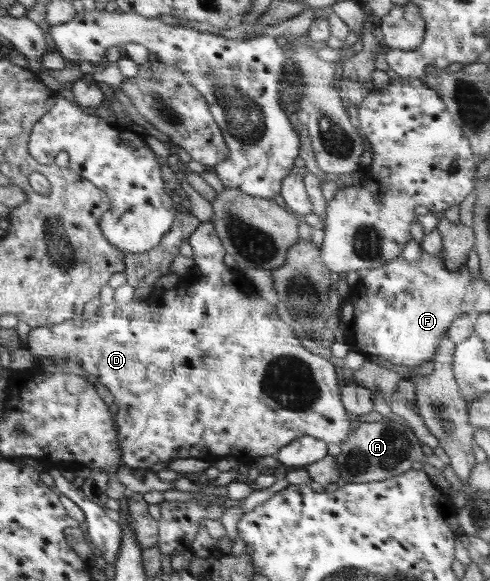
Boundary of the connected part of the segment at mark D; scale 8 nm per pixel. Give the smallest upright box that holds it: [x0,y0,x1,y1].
[29,223,355,468]

